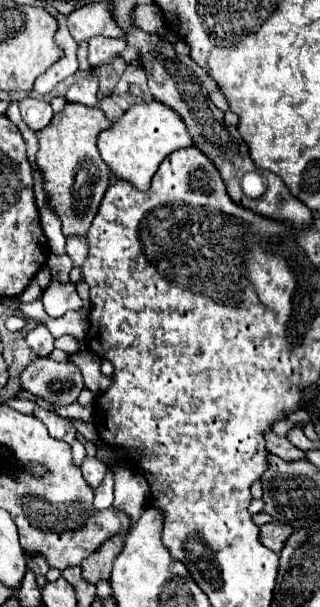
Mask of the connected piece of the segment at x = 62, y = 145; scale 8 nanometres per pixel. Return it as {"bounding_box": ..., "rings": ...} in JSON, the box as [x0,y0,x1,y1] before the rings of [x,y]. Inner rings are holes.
{"bounding_box":[36,104,112,236],"rings":[[[66,104],[66,108],[54,114],[52,122],[36,132],[38,136],[38,168],[44,176],[44,188],[48,192],[48,206],[62,222],[62,232],[70,236],[86,236],[88,228],[98,212],[100,200],[110,184],[110,168],[102,162],[102,156],[96,148],[98,134],[110,128],[112,122],[104,116],[100,108],[88,108],[82,104]]]}

